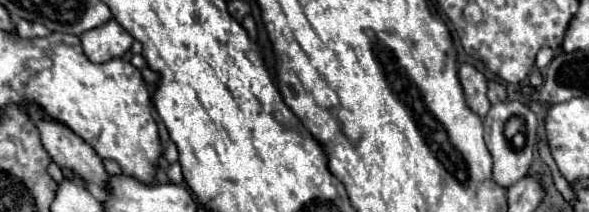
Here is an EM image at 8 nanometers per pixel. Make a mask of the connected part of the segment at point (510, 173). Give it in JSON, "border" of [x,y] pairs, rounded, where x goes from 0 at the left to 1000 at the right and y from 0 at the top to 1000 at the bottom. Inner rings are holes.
{"border":[[[847,481],[840,500],[834,500],[827,557],[823,557],[823,670],[827,670],[827,698],[837,736],[837,858],[840,868],[851,868],[851,887],[868,887],[871,868],[878,868],[885,840],[891,840],[898,821],[898,792],[902,792],[902,755],[905,755],[905,698],[912,679],[912,557],[908,538],[885,481]],[[878,547],[885,566],[885,613],[891,623],[895,642],[895,670],[885,708],[871,708],[864,660],[857,651],[857,585],[864,575],[864,557]]]}

